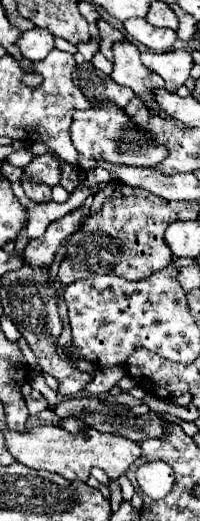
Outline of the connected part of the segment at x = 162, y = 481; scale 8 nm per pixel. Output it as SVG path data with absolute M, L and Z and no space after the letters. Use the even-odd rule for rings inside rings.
M148 461L138 467L136 479L140 489L152 497L152 499L162 499L168 495L168 491L174 485L174 471L168 463L164 461Z

